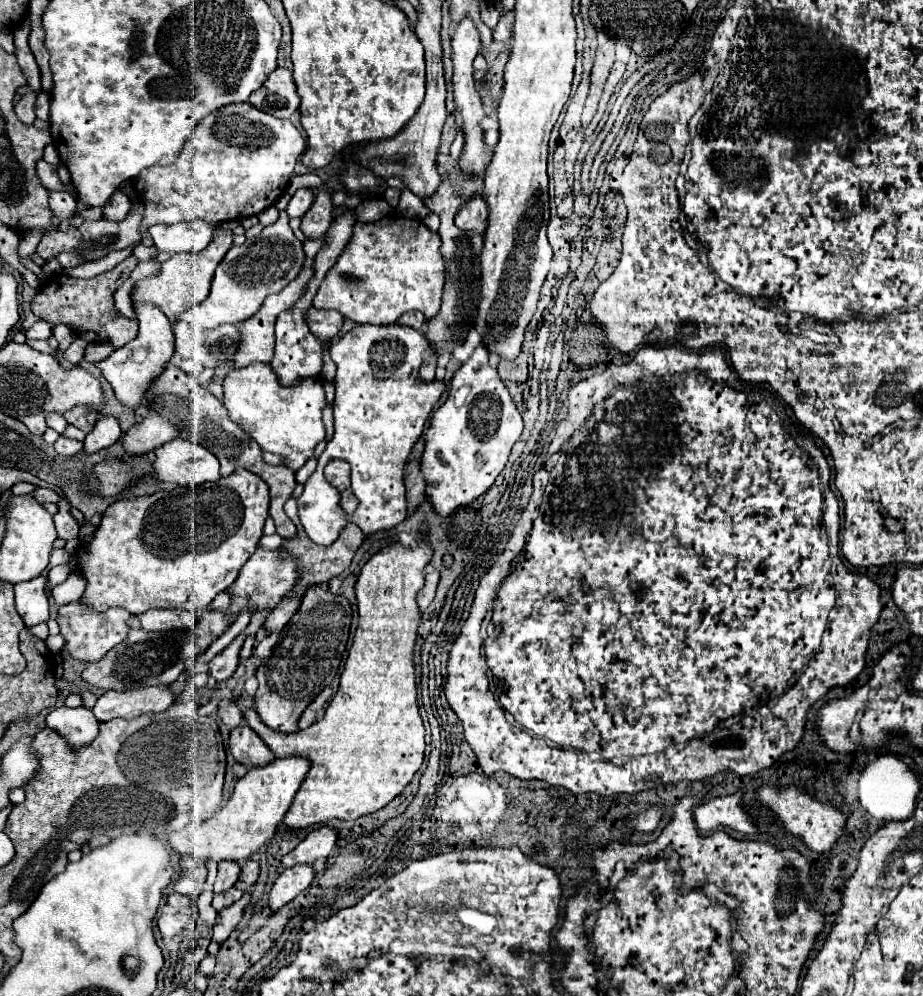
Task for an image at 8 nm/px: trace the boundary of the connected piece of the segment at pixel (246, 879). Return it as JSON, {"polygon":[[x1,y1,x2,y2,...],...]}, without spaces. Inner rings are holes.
{"polygon":[[247,860,243,864,243,868,241,868,241,876,239,876,235,888,239,888,241,892,245,892,245,890,249,890,257,882,257,878,259,878,259,862]]}

